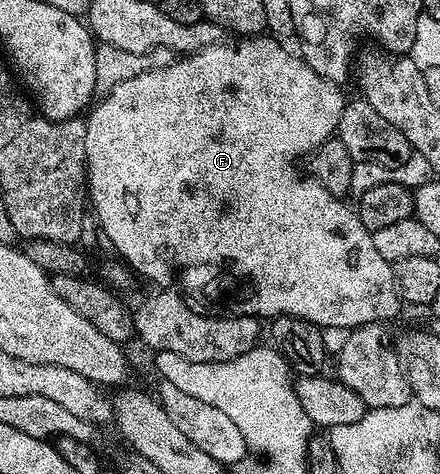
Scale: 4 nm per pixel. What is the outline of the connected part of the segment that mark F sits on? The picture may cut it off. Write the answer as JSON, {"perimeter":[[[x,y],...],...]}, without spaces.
{"perimeter":[[[243,36],[238,40],[224,40],[216,45],[207,46],[204,50],[199,50],[195,54],[176,57],[174,62],[170,62],[167,66],[162,66],[156,70],[147,70],[141,76],[133,76],[133,80],[125,80],[125,84],[117,84],[117,88],[113,88],[113,92],[102,95],[94,103],[93,109],[86,115],[87,131],[85,132],[85,156],[87,157],[87,184],[89,187],[89,206],[99,217],[99,226],[103,229],[103,234],[109,241],[115,245],[115,250],[120,254],[122,261],[136,275],[139,274],[143,278],[148,278],[151,282],[156,282],[156,287],[167,288],[172,285],[169,280],[171,270],[178,266],[184,266],[186,262],[231,262],[231,266],[239,266],[239,270],[247,270],[247,274],[251,274],[251,278],[255,278],[255,286],[259,286],[259,302],[263,302],[263,310],[267,310],[267,320],[280,318],[282,314],[285,316],[297,316],[301,320],[309,320],[313,324],[324,328],[332,326],[335,330],[350,331],[352,328],[360,326],[369,326],[372,324],[390,323],[390,318],[395,318],[399,314],[399,306],[401,307],[401,299],[399,296],[399,285],[395,283],[395,267],[392,263],[385,260],[385,256],[381,256],[377,252],[377,248],[373,248],[372,232],[367,230],[365,224],[359,219],[358,213],[354,209],[351,210],[346,205],[344,199],[334,198],[331,193],[319,183],[314,176],[305,175],[299,171],[299,158],[306,159],[316,148],[321,145],[325,139],[332,137],[338,131],[339,121],[341,120],[341,112],[345,105],[345,97],[338,85],[334,82],[326,82],[320,74],[313,72],[313,68],[309,68],[309,64],[303,61],[302,57],[294,49],[286,50],[284,43],[280,39],[270,36]]]}

